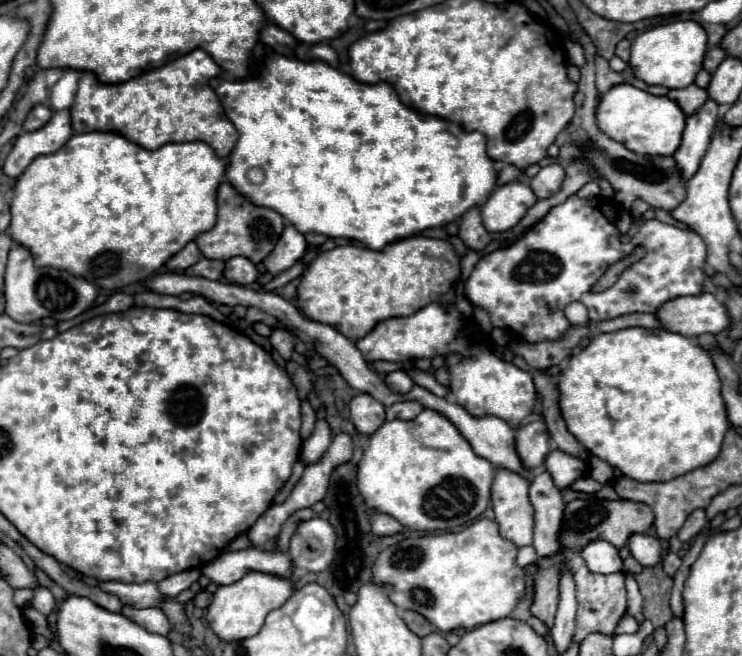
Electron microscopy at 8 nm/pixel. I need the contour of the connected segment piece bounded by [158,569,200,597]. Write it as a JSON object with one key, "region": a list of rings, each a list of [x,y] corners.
{"region":[[[188,569],[188,571],[182,571],[182,573],[176,573],[176,575],[170,575],[166,577],[164,581],[158,583],[158,589],[164,597],[176,597],[180,591],[188,589],[192,583],[196,583],[200,577],[200,571],[198,569]]]}

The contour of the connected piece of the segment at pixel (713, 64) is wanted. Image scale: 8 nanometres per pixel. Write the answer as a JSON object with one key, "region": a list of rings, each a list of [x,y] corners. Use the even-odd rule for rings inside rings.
{"region":[[[714,47],[714,49],[708,49],[706,57],[704,57],[704,71],[708,71],[710,75],[716,71],[716,67],[722,63],[722,59],[726,57],[726,53],[720,49],[720,47]]]}

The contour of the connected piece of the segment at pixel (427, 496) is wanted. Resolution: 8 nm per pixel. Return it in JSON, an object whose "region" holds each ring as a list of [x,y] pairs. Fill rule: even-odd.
{"region":[[[424,409],[414,421],[386,421],[370,435],[368,447],[358,463],[358,491],[366,507],[394,517],[412,531],[458,531],[468,527],[486,511],[492,479],[492,463],[478,457],[460,431],[446,417],[430,409]]]}

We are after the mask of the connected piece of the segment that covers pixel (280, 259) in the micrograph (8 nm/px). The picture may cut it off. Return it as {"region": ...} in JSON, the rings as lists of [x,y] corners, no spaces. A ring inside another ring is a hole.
{"region":[[[286,225],[282,237],[278,239],[274,251],[266,257],[264,261],[264,267],[270,275],[280,275],[282,271],[290,269],[306,251],[308,243],[304,239],[302,233],[298,233],[292,225]]]}

